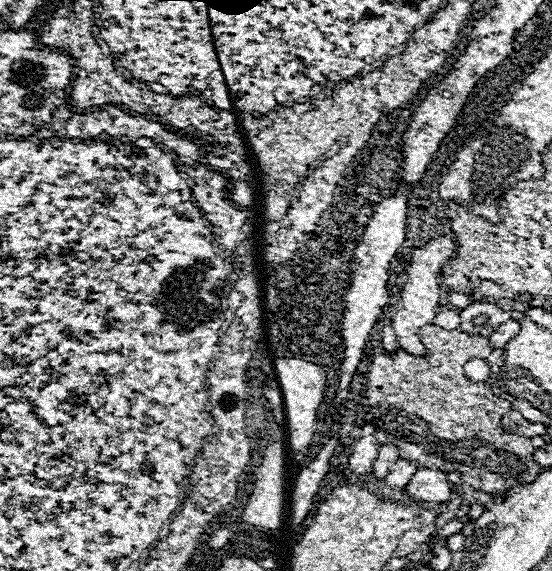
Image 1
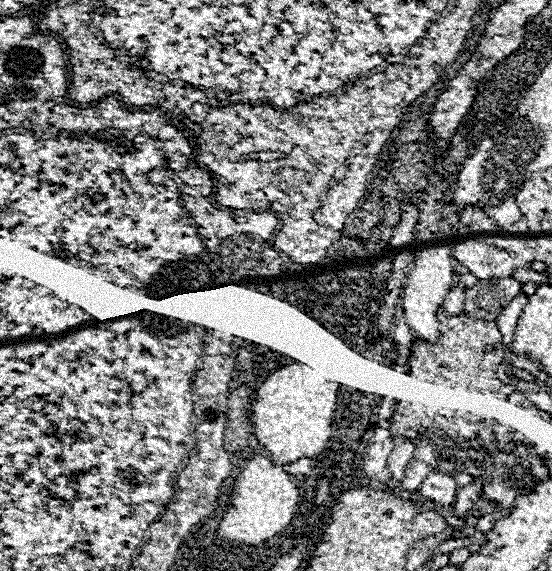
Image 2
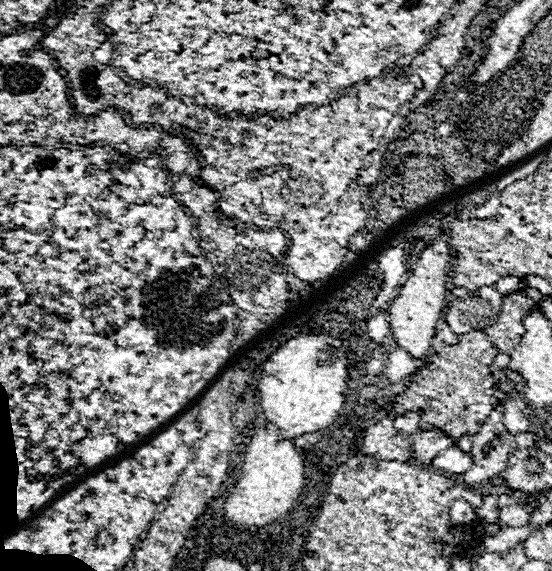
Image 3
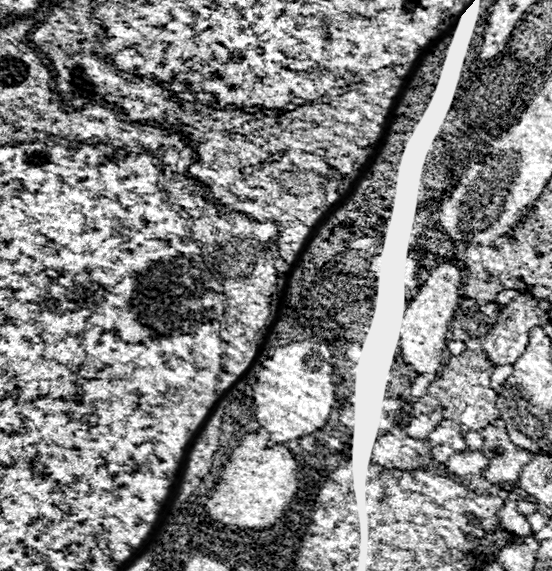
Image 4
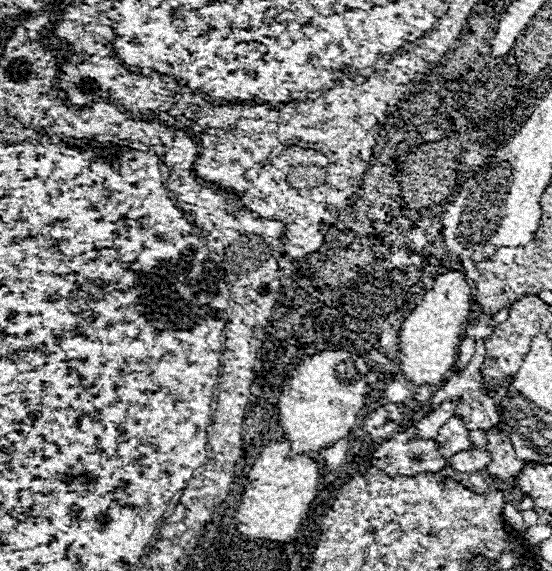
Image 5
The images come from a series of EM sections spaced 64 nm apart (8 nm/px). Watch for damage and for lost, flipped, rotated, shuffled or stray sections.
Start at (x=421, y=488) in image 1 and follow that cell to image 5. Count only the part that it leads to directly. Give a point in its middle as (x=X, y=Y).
(x=464, y=463)

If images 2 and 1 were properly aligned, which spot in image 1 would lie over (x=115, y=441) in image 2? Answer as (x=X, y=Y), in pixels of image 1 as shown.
(x=131, y=436)

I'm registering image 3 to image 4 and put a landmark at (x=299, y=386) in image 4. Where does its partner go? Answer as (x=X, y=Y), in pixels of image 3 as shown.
(x=315, y=381)

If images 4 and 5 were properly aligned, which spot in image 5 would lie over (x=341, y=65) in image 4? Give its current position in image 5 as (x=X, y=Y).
(x=341, y=59)

